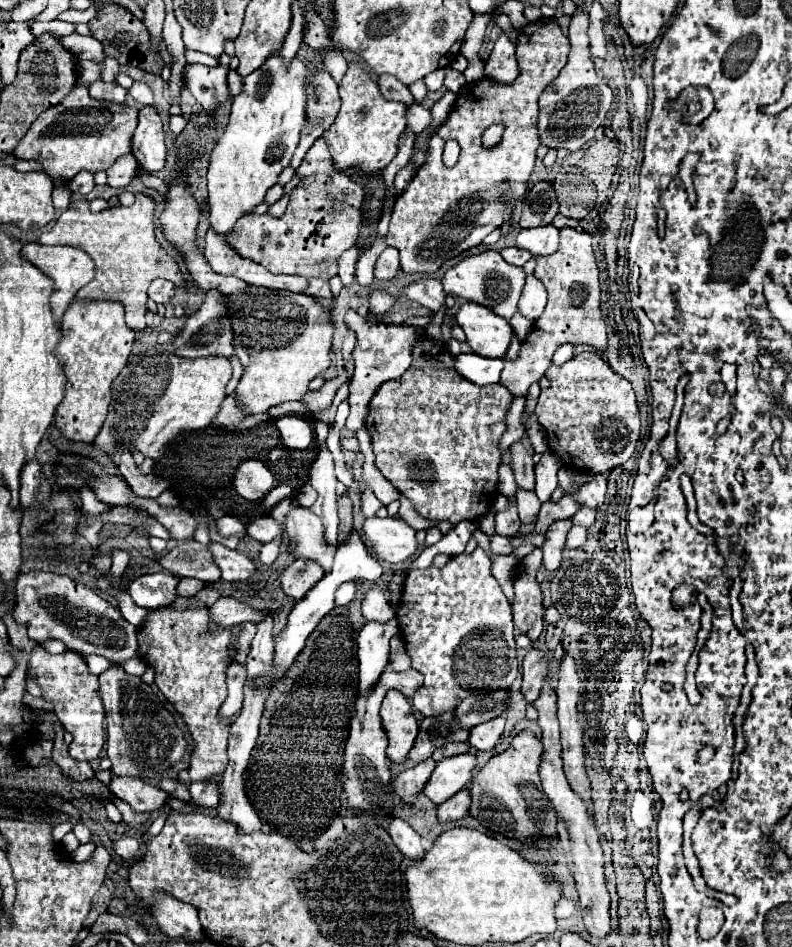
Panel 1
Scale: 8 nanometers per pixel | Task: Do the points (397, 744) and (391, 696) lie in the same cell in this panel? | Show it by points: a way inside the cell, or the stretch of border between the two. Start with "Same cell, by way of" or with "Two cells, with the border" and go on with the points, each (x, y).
Same cell, by way of (398, 720)

